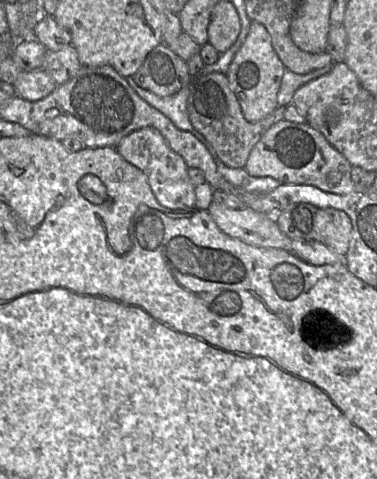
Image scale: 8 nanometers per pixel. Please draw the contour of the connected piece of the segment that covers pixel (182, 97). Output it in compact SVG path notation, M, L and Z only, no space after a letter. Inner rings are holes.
M131 76L127 77L126 80L141 99L165 115L178 129L194 134L196 139L217 155L213 146L201 133L194 129L190 122L187 110L190 86L183 87L180 91L171 96L162 97L137 86Z

